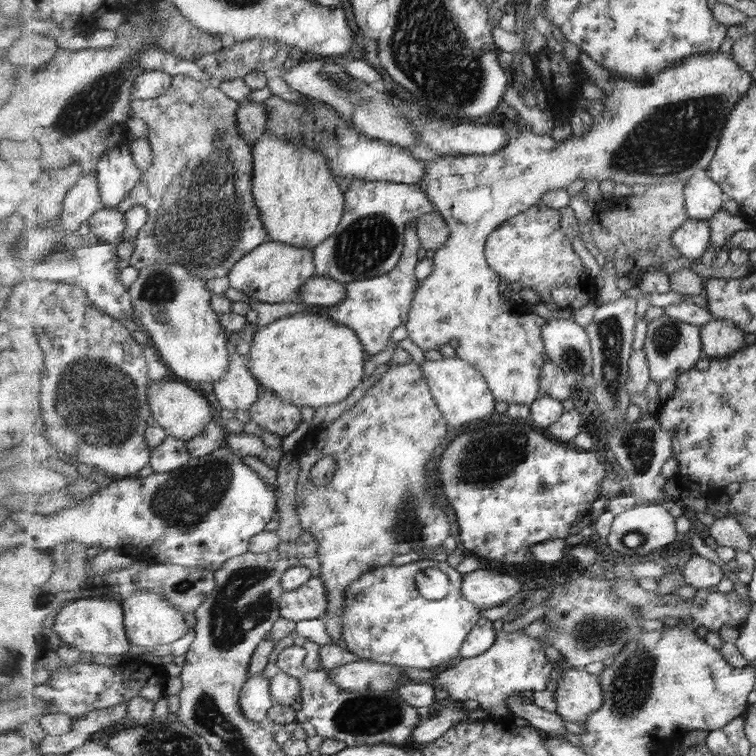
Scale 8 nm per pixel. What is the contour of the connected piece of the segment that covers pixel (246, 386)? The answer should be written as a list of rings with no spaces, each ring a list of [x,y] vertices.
[[[233,349],[231,350],[231,361],[229,374],[212,384],[214,396],[221,408],[249,412],[253,403],[261,395],[262,386],[251,374],[248,365],[243,364],[241,354]]]

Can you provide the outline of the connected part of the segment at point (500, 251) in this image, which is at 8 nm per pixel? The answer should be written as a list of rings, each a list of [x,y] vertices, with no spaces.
[[[540,203],[493,232],[486,243],[486,257],[503,280],[531,288],[541,303],[557,304],[563,309],[583,308],[594,302],[600,291],[596,277],[585,274],[585,266],[571,241],[561,224],[560,211]]]

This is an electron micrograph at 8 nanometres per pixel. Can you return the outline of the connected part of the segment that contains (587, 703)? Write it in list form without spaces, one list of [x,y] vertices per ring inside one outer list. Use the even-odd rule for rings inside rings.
[[[565,668],[557,682],[556,694],[559,713],[565,720],[585,723],[589,714],[601,710],[605,702],[600,675],[589,674],[583,668]]]

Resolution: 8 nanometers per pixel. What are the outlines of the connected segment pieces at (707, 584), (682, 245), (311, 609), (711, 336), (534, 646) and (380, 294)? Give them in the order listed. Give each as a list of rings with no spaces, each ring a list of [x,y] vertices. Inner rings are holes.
[[[696,554],[686,563],[683,575],[685,581],[697,590],[714,589],[719,582],[728,579],[719,564]]]
[[[687,219],[672,236],[673,244],[689,259],[701,259],[712,244],[712,228],[708,220]]]
[[[313,577],[298,590],[285,592],[281,616],[298,623],[302,620],[325,618],[330,604],[328,589],[321,577]]]
[[[715,318],[701,327],[701,342],[705,357],[728,358],[745,344],[745,331],[733,321]]]
[[[524,629],[498,631],[496,643],[481,656],[463,658],[454,667],[443,669],[433,678],[433,687],[447,690],[448,696],[456,701],[476,700],[488,710],[491,719],[499,720],[507,715],[506,701],[509,696],[521,692],[543,692],[554,682],[553,670],[559,670],[557,662],[551,662],[545,654],[545,642],[525,634]]]
[[[417,219],[408,223],[404,237],[404,252],[395,269],[380,277],[346,283],[348,298],[341,304],[329,307],[328,310],[329,317],[339,324],[352,328],[357,336],[360,336],[368,356],[383,352],[392,340],[393,330],[409,322],[413,299],[419,289],[420,280],[416,275],[416,266],[420,263],[419,250],[422,244],[417,232]]]

